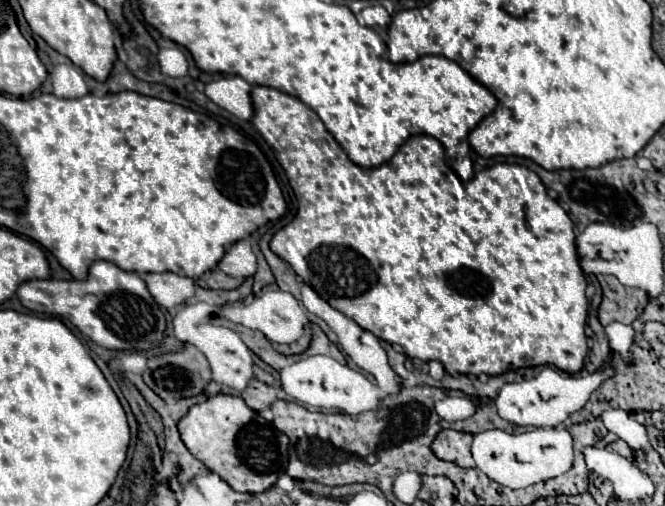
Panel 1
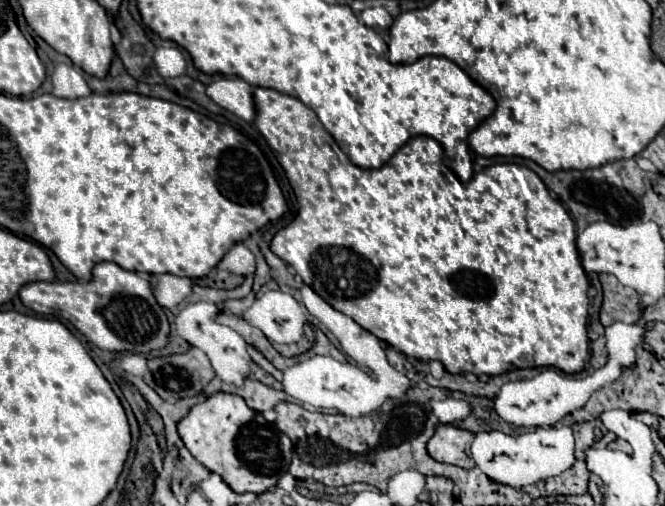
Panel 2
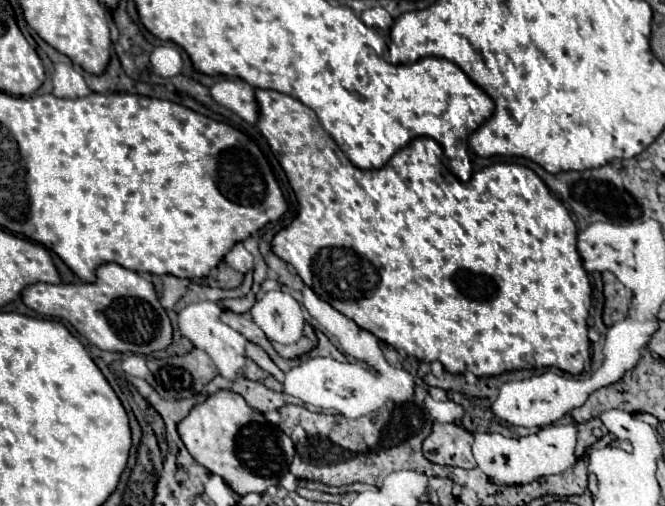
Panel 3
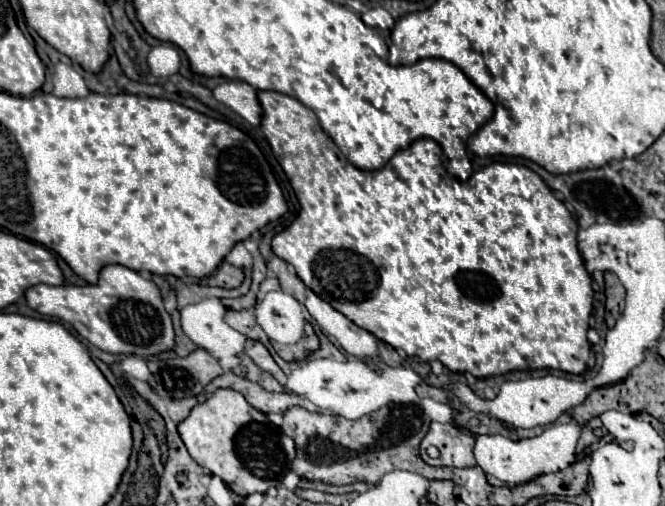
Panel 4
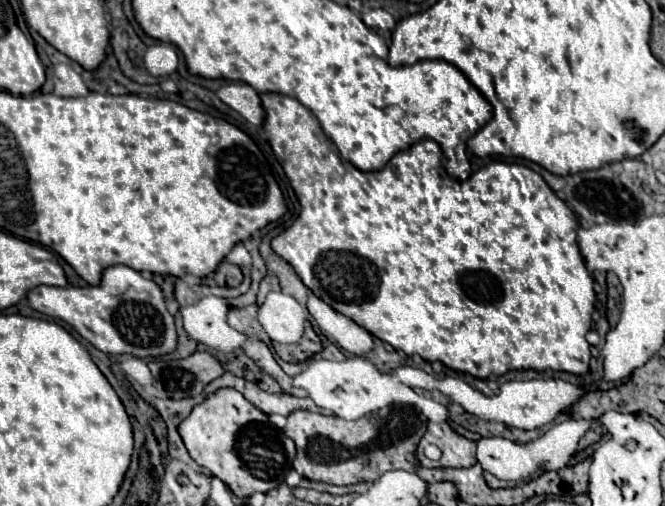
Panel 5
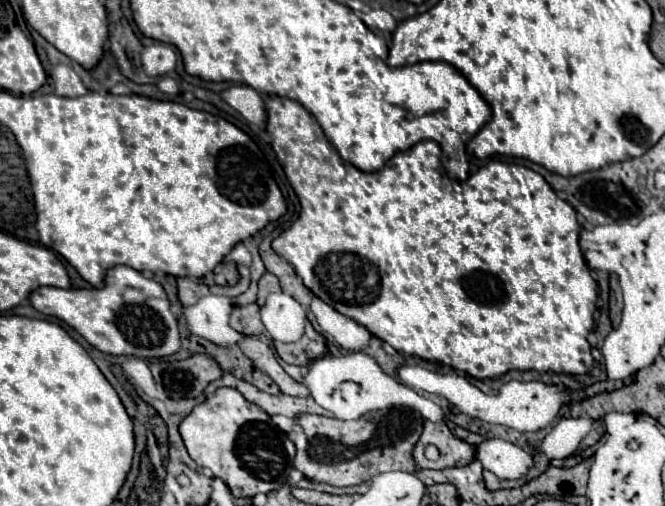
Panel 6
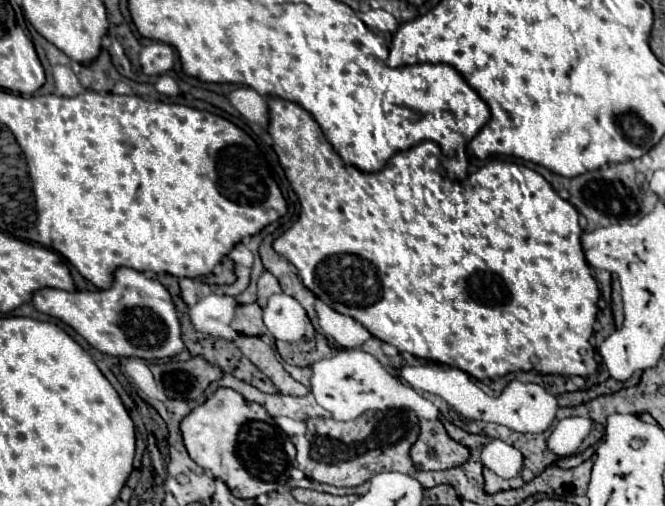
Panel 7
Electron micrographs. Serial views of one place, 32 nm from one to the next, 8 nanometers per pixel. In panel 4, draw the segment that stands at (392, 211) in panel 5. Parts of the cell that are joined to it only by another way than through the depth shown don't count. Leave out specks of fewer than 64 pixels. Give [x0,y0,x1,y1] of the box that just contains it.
[258,92,594,378]

